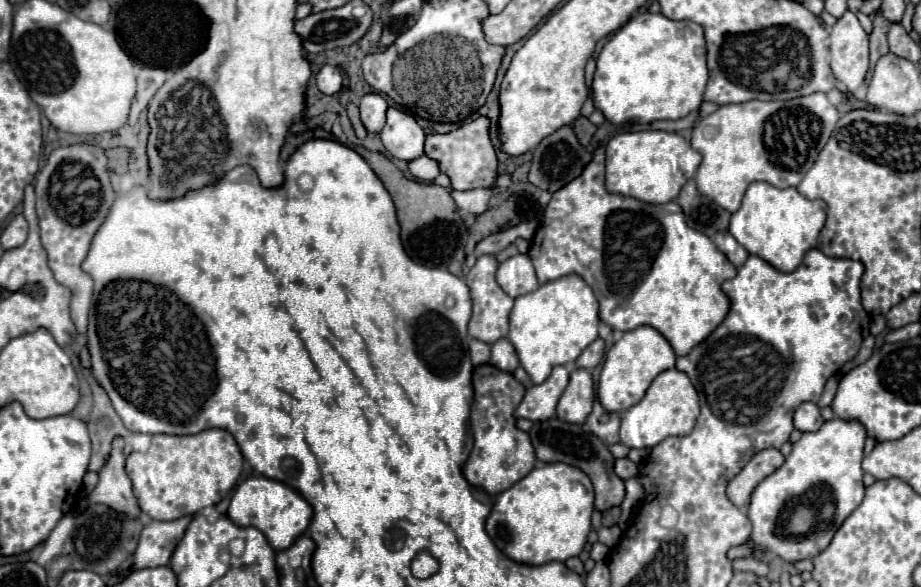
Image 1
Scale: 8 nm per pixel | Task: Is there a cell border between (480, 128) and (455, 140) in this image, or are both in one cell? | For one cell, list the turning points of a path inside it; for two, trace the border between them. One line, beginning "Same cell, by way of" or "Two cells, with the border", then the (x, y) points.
Same cell, by way of (471, 145)

